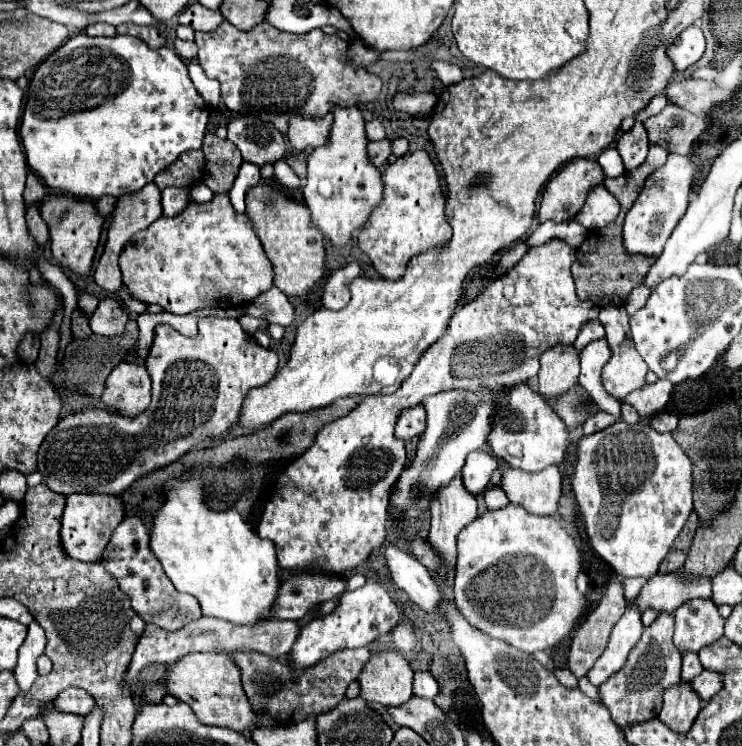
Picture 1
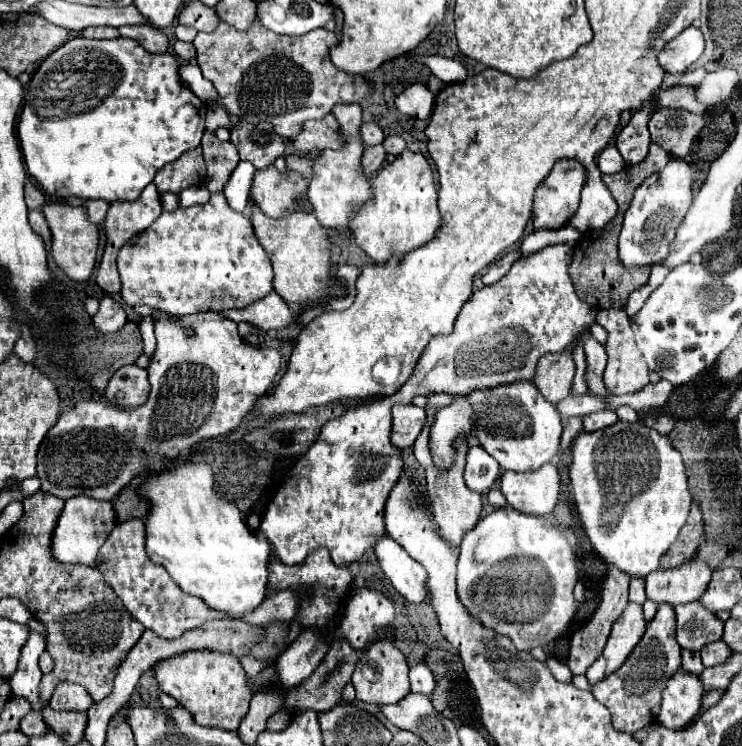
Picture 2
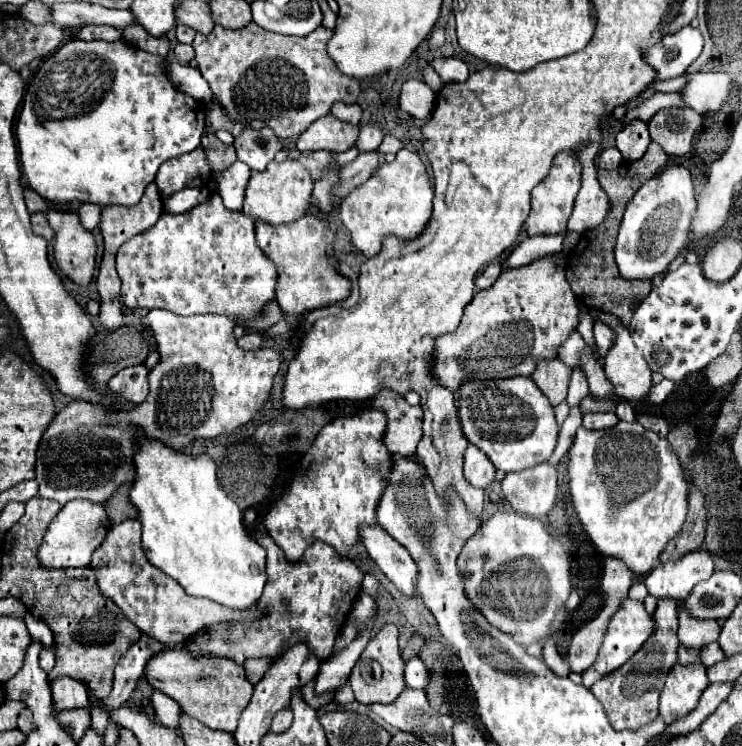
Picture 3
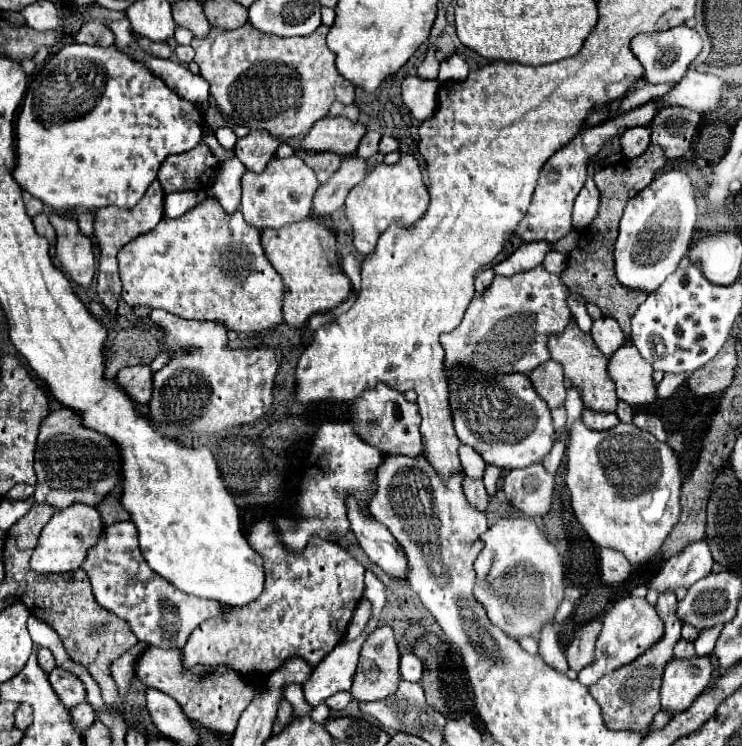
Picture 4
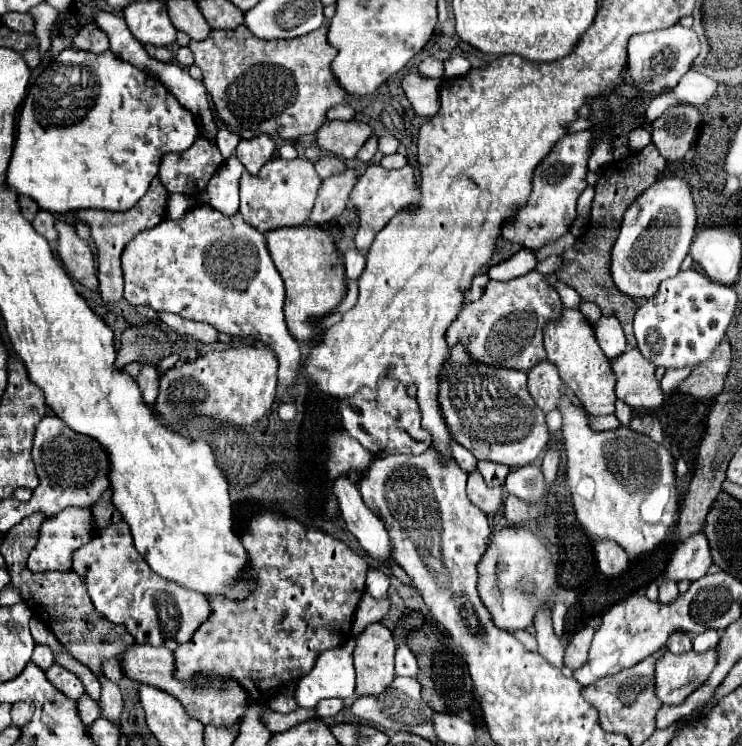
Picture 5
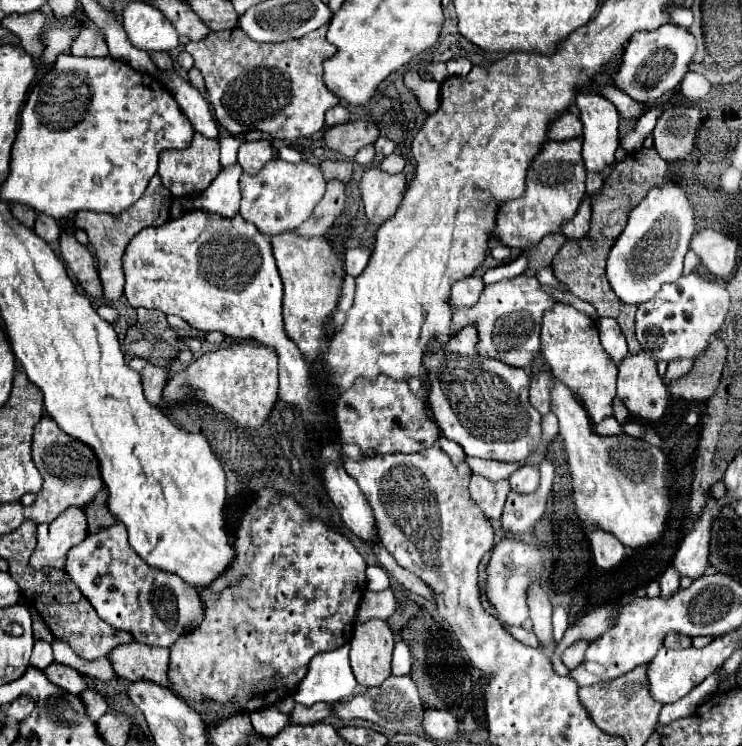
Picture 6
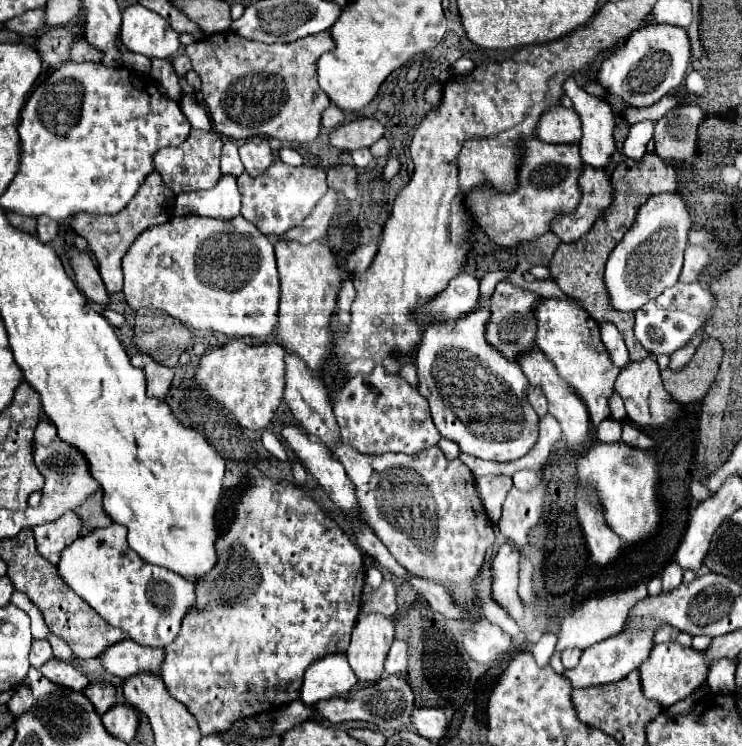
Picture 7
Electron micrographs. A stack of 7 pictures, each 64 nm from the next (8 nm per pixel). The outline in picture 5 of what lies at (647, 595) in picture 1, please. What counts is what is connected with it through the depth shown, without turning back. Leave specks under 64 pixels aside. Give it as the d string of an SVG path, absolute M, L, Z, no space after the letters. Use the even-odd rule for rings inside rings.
M696 534L688 540L678 545L676 552L672 554L664 578L680 582L680 580L698 580L704 574L708 574L708 568L712 566L712 558L710 558L710 548L708 548L708 540L702 534Z

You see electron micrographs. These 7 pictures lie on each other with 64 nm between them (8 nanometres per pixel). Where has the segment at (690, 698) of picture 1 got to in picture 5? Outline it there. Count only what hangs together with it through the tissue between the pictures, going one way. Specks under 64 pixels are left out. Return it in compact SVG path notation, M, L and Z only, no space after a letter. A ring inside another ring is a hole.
M716 650L704 654L666 652L656 664L656 696L670 706L682 704L692 690L698 690L716 666Z

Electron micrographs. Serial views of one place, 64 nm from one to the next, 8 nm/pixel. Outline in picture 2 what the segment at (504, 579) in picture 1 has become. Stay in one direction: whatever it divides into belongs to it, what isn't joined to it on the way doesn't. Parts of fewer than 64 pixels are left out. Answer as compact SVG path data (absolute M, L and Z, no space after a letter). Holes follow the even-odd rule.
M510 506L498 508L488 516L480 518L474 528L470 528L460 544L458 556L458 598L470 616L476 616L486 628L496 634L512 638L520 652L532 648L546 648L558 640L570 626L574 614L578 612L578 602L574 598L574 584L578 580L576 554L568 544L562 530L542 516L530 516L518 512ZM500 584L500 586L498 586ZM498 590L508 590L508 596L498 596Z

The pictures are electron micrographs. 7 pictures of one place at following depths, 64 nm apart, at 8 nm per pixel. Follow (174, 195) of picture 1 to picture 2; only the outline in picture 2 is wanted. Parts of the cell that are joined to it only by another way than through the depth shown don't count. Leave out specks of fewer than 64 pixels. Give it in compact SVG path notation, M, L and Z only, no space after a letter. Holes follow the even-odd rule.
M164 192L164 194L160 194L160 202L162 202L162 208L164 208L166 212L172 212L172 210L180 208L180 198L178 198L178 194L174 194L174 192Z

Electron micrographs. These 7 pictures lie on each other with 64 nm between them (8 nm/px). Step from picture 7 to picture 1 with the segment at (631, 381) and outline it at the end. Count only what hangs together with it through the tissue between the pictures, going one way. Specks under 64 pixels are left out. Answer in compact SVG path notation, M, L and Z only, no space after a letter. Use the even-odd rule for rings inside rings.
M604 306L600 310L598 320L604 324L606 340L608 340L610 348L612 348L612 358L602 368L602 384L604 384L604 390L610 396L614 396L616 400L624 400L630 392L634 392L634 390L638 390L638 388L642 388L646 384L644 376L648 372L648 366L646 366L646 362L640 358L640 354L634 348L630 326L628 326L628 314L626 314L624 306Z

